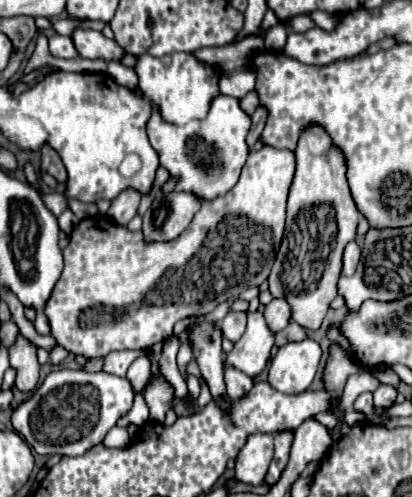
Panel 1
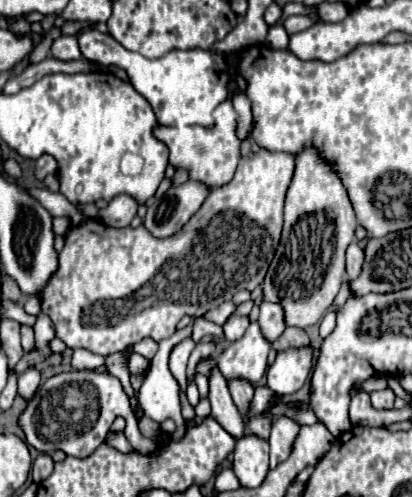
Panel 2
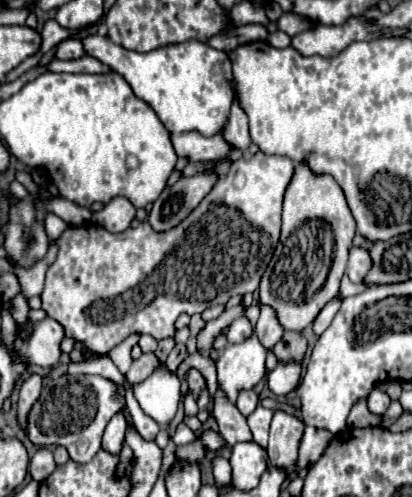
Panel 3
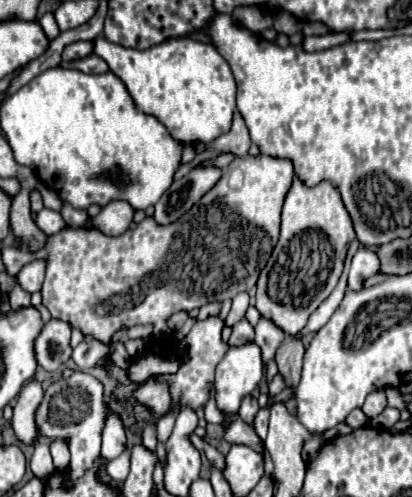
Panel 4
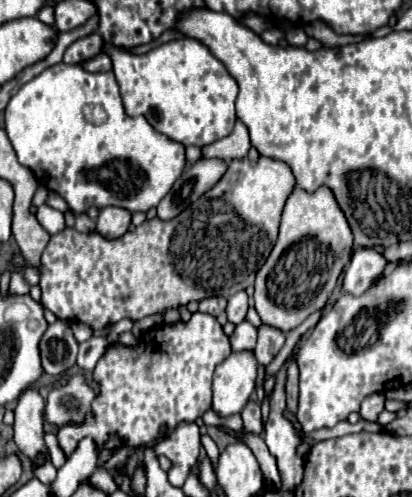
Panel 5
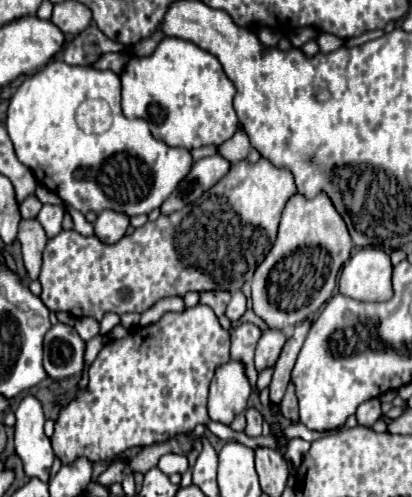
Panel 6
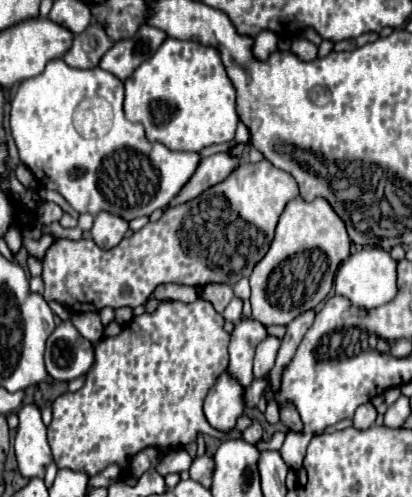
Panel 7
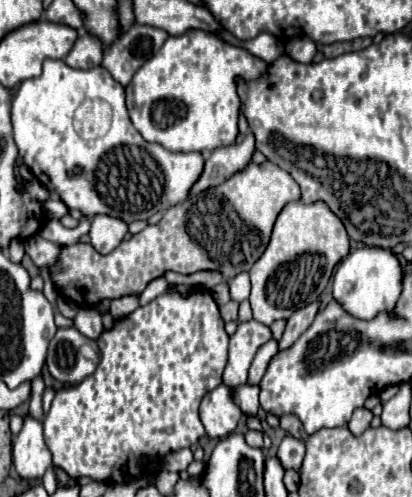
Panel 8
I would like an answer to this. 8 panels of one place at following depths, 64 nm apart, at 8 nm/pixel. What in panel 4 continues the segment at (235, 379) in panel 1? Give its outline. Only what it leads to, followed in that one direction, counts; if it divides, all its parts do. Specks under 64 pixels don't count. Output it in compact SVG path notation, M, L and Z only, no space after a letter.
M246 396L246 398L242 400L242 406L240 406L240 410L238 410L238 416L240 416L248 426L252 426L252 424L254 424L254 418L256 418L256 414L258 414L258 410L260 410L258 400L252 398L252 396Z

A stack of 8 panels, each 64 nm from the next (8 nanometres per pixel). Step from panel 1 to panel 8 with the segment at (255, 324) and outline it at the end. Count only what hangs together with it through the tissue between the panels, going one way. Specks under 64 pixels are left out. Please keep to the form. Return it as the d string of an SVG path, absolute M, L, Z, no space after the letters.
M220 384L204 400L200 402L200 422L206 430L208 438L224 438L230 432L234 432L238 420L242 418L242 410L232 400L230 386Z

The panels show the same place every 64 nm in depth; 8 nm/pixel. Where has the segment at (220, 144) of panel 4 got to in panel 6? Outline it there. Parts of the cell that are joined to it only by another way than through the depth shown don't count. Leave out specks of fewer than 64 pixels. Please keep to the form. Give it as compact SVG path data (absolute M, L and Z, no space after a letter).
M242 128L230 140L226 140L220 146L220 154L226 156L226 160L232 162L232 164L244 160L248 156L248 150L250 150L250 140L248 140L248 136L244 134Z

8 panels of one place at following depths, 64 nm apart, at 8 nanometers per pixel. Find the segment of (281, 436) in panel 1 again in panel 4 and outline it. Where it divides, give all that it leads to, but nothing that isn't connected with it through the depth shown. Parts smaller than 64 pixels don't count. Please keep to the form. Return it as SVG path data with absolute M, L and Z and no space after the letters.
M284 402L270 406L270 426L266 436L266 448L272 452L274 460L284 460L286 474L294 474L304 468L300 458L304 442L310 438L310 432L290 416Z

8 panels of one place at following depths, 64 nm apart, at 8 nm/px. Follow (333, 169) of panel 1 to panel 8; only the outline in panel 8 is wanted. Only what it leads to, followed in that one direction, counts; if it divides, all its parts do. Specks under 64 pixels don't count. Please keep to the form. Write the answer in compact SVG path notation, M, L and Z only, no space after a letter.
M320 202L286 204L274 224L270 244L250 268L250 280L252 280L250 306L254 320L270 326L280 318L288 320L292 312L316 300L326 288L334 266L344 256L348 256L348 250L350 250L350 238L346 234L346 228L326 204Z

